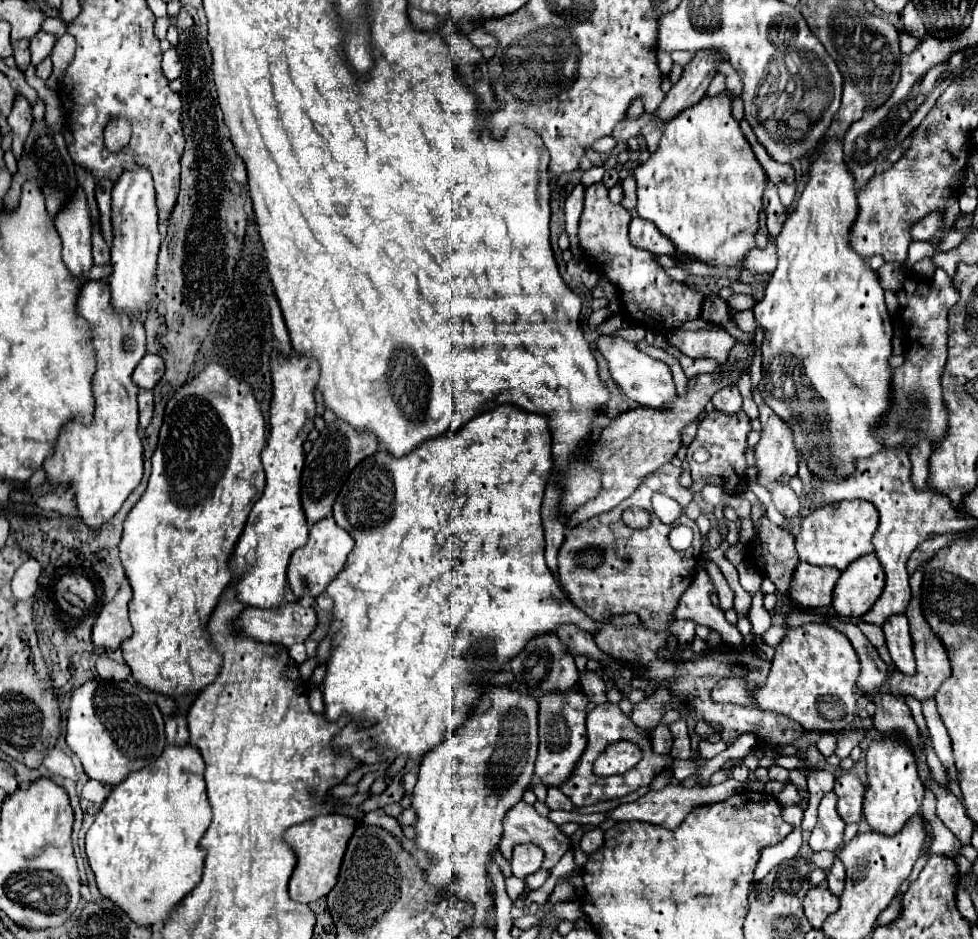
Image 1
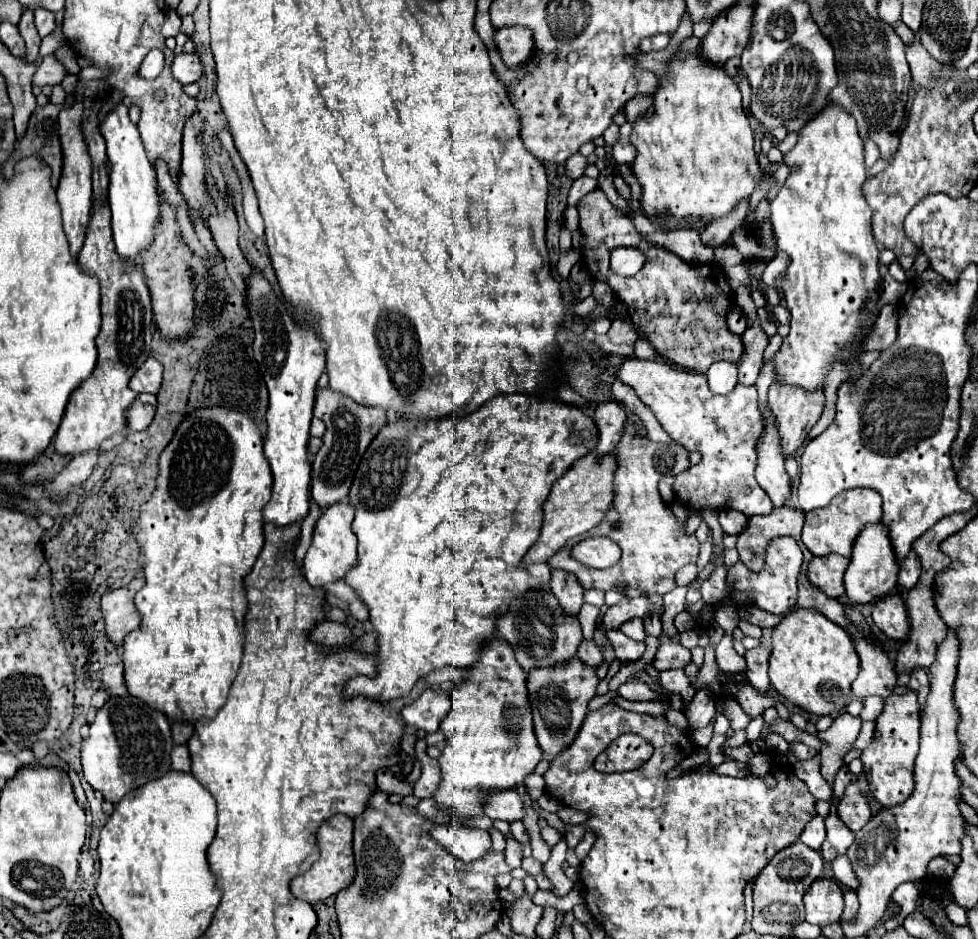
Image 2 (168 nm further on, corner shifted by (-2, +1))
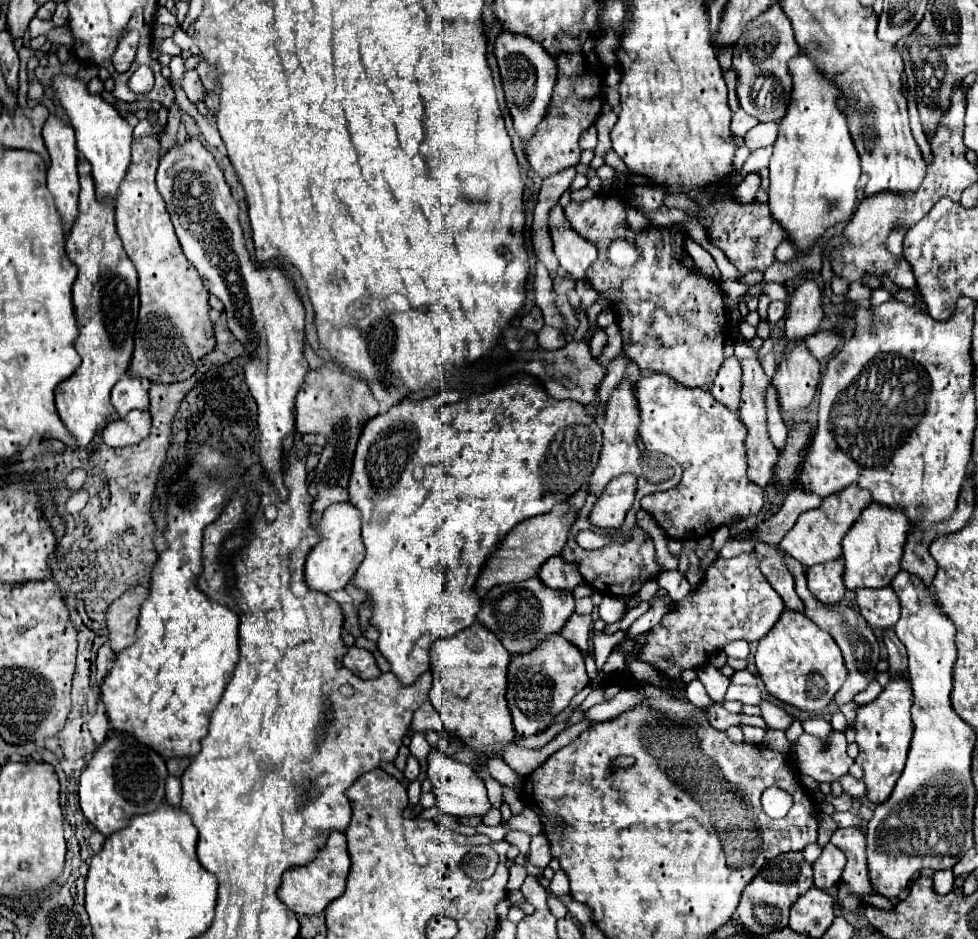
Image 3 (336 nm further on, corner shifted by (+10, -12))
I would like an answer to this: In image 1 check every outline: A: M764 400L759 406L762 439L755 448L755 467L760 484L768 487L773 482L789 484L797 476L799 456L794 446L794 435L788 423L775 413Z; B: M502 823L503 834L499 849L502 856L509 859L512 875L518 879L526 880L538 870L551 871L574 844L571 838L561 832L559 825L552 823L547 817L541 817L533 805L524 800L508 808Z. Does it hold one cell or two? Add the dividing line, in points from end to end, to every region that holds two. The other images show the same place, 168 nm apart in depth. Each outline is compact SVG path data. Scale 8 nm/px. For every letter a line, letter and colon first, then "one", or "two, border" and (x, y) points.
A: one
B: two, border (510, 858), (511, 849), (516, 844), (533, 842), (543, 852), (541, 869)

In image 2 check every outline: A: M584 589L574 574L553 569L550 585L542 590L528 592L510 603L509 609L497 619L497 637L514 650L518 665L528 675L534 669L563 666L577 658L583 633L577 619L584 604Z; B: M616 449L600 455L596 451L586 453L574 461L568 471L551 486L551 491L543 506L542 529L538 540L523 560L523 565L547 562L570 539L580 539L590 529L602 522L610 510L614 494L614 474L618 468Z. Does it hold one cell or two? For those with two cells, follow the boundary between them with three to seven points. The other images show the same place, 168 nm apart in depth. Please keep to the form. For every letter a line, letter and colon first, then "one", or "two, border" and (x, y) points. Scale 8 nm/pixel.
A: two, border (548, 587), (560, 607), (567, 614), (576, 617)
B: one

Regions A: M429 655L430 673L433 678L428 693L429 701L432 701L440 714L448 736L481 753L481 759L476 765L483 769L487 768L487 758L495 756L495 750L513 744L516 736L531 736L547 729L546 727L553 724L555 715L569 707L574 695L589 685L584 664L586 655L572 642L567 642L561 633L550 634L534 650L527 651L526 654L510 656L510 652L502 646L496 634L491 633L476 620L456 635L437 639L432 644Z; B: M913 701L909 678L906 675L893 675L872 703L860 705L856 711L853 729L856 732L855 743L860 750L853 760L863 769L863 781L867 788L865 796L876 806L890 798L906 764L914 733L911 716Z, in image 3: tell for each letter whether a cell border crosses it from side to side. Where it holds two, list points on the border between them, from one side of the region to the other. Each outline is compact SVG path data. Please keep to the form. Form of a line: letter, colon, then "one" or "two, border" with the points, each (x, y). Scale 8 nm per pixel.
A: two, border (511, 656), (507, 665), (507, 684), (504, 696), (517, 735)
B: one

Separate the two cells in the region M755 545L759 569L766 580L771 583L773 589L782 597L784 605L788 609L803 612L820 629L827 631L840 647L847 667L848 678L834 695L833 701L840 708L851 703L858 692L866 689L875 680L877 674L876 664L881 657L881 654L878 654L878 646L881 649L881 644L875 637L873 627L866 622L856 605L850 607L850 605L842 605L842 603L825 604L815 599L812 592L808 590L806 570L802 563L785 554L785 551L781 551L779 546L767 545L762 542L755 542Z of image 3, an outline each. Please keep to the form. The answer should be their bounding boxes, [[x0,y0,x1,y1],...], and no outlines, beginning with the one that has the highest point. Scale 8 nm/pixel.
[[755,542,803,612],[783,554,881,708]]

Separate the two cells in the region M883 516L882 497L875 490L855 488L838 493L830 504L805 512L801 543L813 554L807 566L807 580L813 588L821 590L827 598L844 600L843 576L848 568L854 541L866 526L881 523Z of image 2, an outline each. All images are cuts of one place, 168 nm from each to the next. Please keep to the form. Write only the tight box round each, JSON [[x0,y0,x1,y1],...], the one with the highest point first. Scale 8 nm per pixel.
[[801,488,883,558],[807,554,849,601]]

